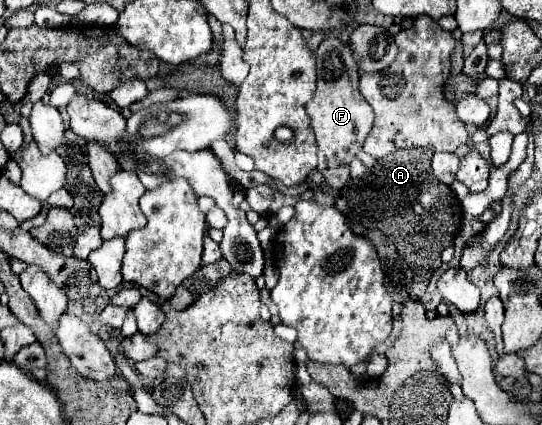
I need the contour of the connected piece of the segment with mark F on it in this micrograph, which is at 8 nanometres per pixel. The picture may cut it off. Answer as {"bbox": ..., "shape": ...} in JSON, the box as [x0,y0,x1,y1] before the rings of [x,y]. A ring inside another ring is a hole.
{"bbox":[305,36,373,188],"shape":[[[329,36],[319,44],[315,60],[317,90],[313,98],[305,104],[305,110],[311,118],[311,126],[317,138],[317,170],[325,176],[325,182],[329,186],[341,188],[349,180],[349,162],[355,158],[355,152],[363,146],[363,140],[367,138],[373,126],[373,110],[357,88],[359,70],[351,44],[345,44],[339,38]]]}

